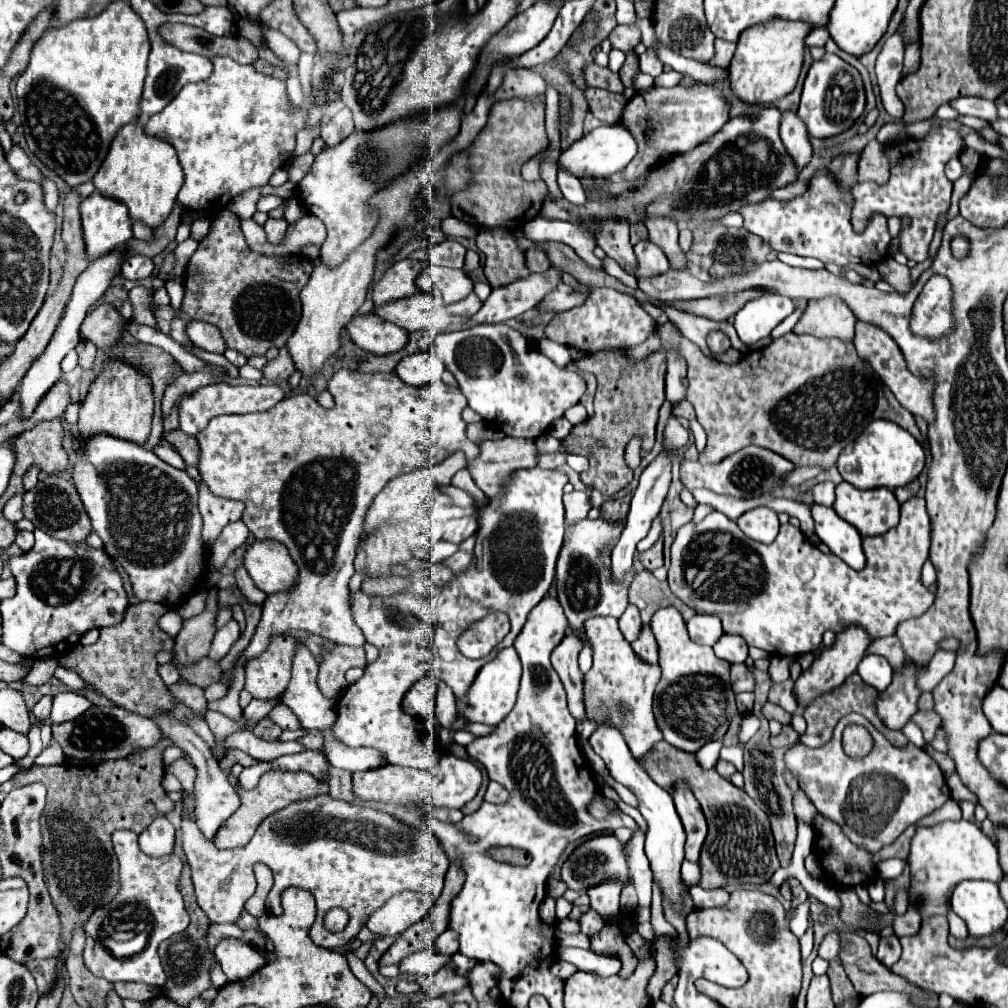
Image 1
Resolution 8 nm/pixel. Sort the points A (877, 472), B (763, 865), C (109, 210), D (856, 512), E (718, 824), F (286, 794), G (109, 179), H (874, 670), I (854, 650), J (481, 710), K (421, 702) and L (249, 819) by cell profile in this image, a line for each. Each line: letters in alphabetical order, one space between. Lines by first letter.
A
B E
C
D
F L
G
H
I
J
K

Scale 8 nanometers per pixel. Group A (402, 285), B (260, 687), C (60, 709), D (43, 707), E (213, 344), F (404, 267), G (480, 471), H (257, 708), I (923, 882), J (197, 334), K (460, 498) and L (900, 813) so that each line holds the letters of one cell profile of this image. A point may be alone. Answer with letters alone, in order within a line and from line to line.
A F
B
C
D
E J
G
H
I
K
L

